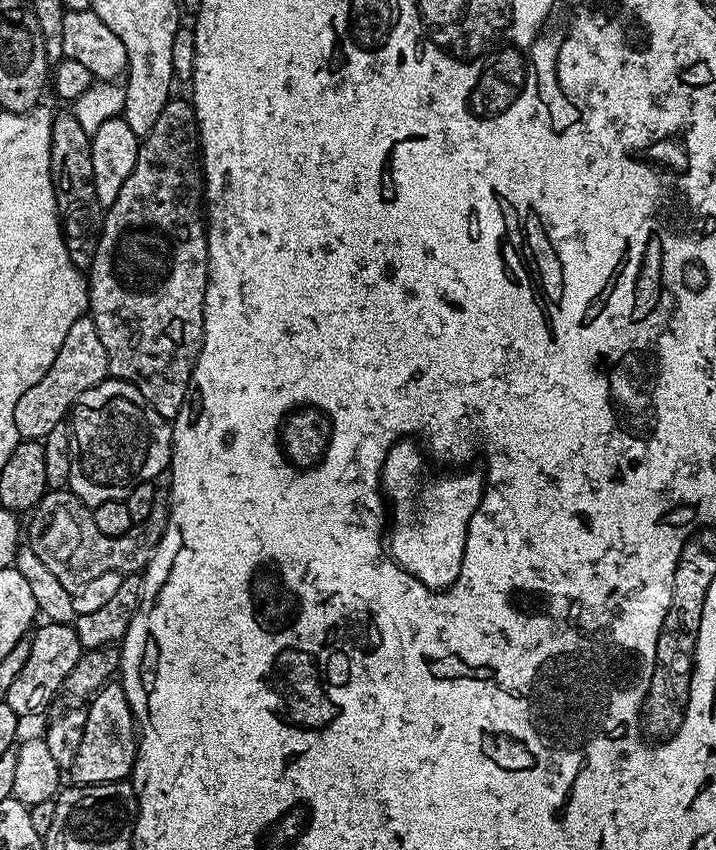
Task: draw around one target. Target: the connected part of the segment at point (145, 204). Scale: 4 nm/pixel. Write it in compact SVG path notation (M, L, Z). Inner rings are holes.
M169 99L168 105L158 114L158 122L150 129L150 134L142 137L138 150L138 162L134 162L134 170L130 170L130 178L122 182L122 190L118 190L118 198L105 211L104 225L98 238L98 246L94 250L91 268L87 269L88 312L90 319L98 330L98 338L102 338L102 346L106 346L108 359L108 376L125 380L134 387L162 414L165 420L175 421L180 407L188 393L188 383L192 380L192 371L196 365L198 354L204 341L204 299L208 285L208 230L206 227L206 189L202 175L202 149L200 147L200 130L196 122L196 110L187 99Z

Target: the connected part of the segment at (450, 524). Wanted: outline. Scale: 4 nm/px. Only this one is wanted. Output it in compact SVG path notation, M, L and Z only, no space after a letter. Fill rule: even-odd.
M405 438L393 444L384 459L380 487L383 495L391 503L393 500L400 511L393 516L391 513L386 548L396 565L415 583L416 580L420 583L417 585L428 590L447 590L460 573L468 524L484 497L486 480L476 472L464 472L461 476L432 474L432 484L424 486L423 493L416 488L408 488L416 486L416 474L430 474L429 465L424 463L425 453L418 444L411 442L414 443Z

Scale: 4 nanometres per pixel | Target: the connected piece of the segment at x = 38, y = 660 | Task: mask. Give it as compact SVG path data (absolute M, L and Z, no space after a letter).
M44 622L41 625L40 629L37 627L31 633L32 645L30 655L26 657L26 666L22 666L18 678L14 678L3 701L10 706L10 710L14 710L17 718L32 716L35 712L44 712L51 706L52 699L56 695L58 697L61 695L66 678L70 670L74 670L82 651L78 634L72 624Z

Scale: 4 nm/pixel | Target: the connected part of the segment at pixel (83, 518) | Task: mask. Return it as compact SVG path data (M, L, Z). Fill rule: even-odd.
M49 490L31 509L32 525L27 525L26 536L30 546L42 563L54 573L54 578L74 593L94 578L101 577L107 571L123 574L140 574L147 568L158 542L168 525L170 496L167 491L157 491L154 498L154 510L143 522L133 524L131 530L121 536L107 536L94 526L92 508L74 495L70 490Z

